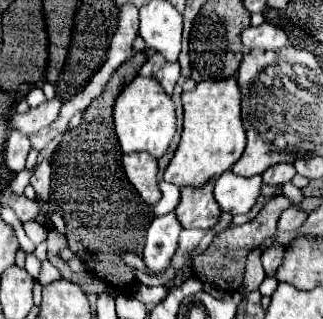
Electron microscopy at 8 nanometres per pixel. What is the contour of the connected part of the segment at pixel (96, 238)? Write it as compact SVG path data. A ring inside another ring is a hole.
M145 51L135 53L135 57L131 61L125 61L125 65L121 65L113 77L109 79L109 85L105 85L103 93L83 111L83 119L81 125L75 127L73 131L67 131L59 143L59 147L53 153L53 179L51 179L51 195L53 201L57 201L57 205L51 207L59 207L63 219L67 225L77 229L77 253L83 257L85 255L85 267L107 281L115 279L115 285L121 289L123 293L131 293L131 289L135 287L135 269L125 265L121 261L121 253L123 251L135 251L137 255L141 255L143 251L143 241L145 241L145 233L147 227L153 221L153 209L141 201L139 193L135 193L133 185L129 183L129 179L123 173L123 165L121 165L121 149L119 149L119 141L115 137L115 129L113 129L113 103L117 99L117 95L121 93L121 89L133 81L133 77L137 77L141 65L145 63L147 55Z

